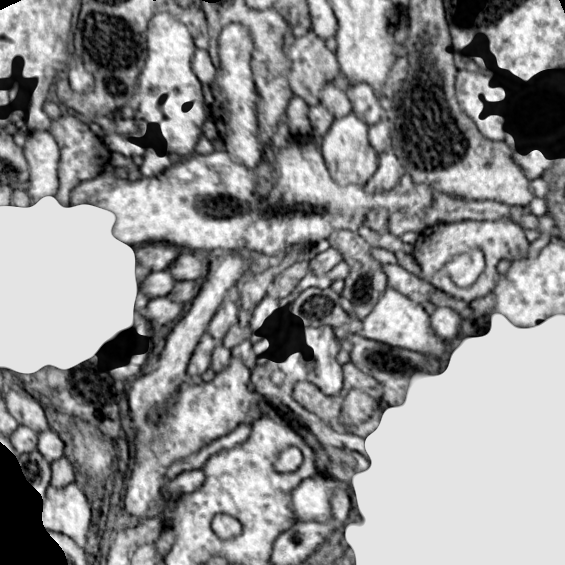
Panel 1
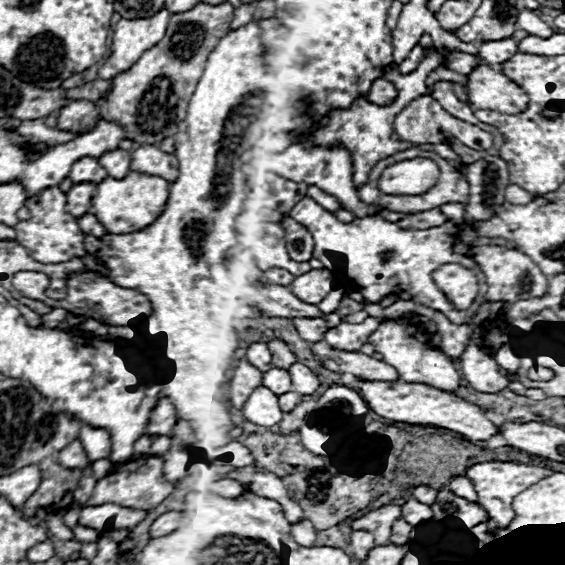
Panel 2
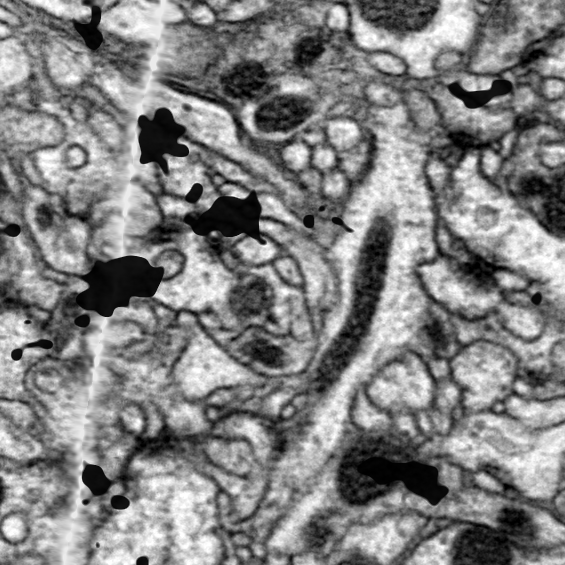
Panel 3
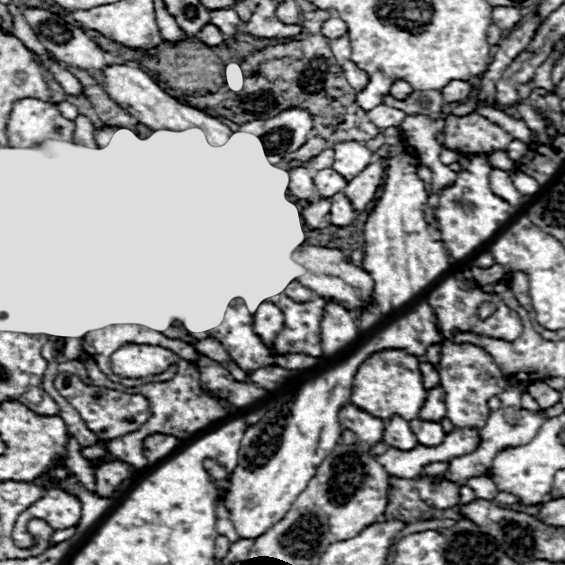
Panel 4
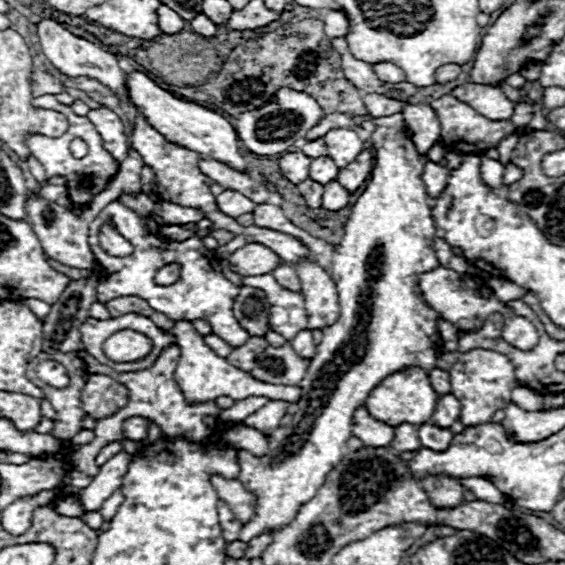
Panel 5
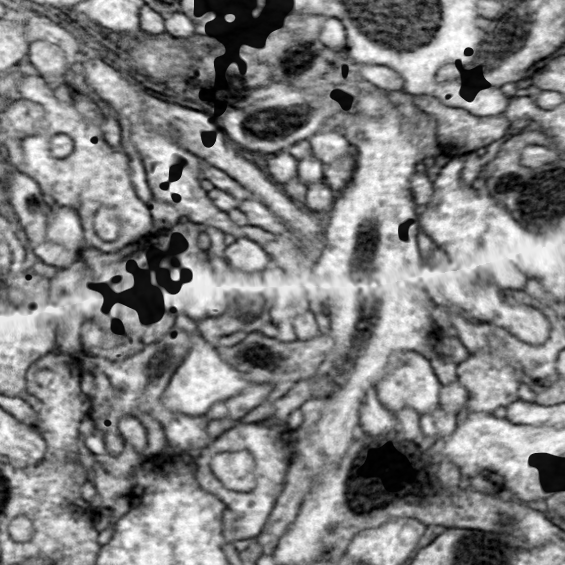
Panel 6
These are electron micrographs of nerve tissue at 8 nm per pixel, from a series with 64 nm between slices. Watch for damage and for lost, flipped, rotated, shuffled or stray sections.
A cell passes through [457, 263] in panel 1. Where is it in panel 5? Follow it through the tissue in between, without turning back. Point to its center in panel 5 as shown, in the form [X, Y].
[384, 325]

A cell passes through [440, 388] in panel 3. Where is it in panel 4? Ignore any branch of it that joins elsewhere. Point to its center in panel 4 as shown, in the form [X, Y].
[434, 410]

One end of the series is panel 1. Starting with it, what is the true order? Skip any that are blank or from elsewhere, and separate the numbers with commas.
1, 6, 3, 5, 2, 4

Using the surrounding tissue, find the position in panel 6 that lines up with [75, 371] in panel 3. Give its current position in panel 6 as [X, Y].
[73, 367]

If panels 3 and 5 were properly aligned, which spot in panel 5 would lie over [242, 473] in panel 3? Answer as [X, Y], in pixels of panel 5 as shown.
[241, 481]

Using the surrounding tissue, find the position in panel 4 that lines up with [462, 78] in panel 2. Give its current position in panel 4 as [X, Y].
[60, 446]

